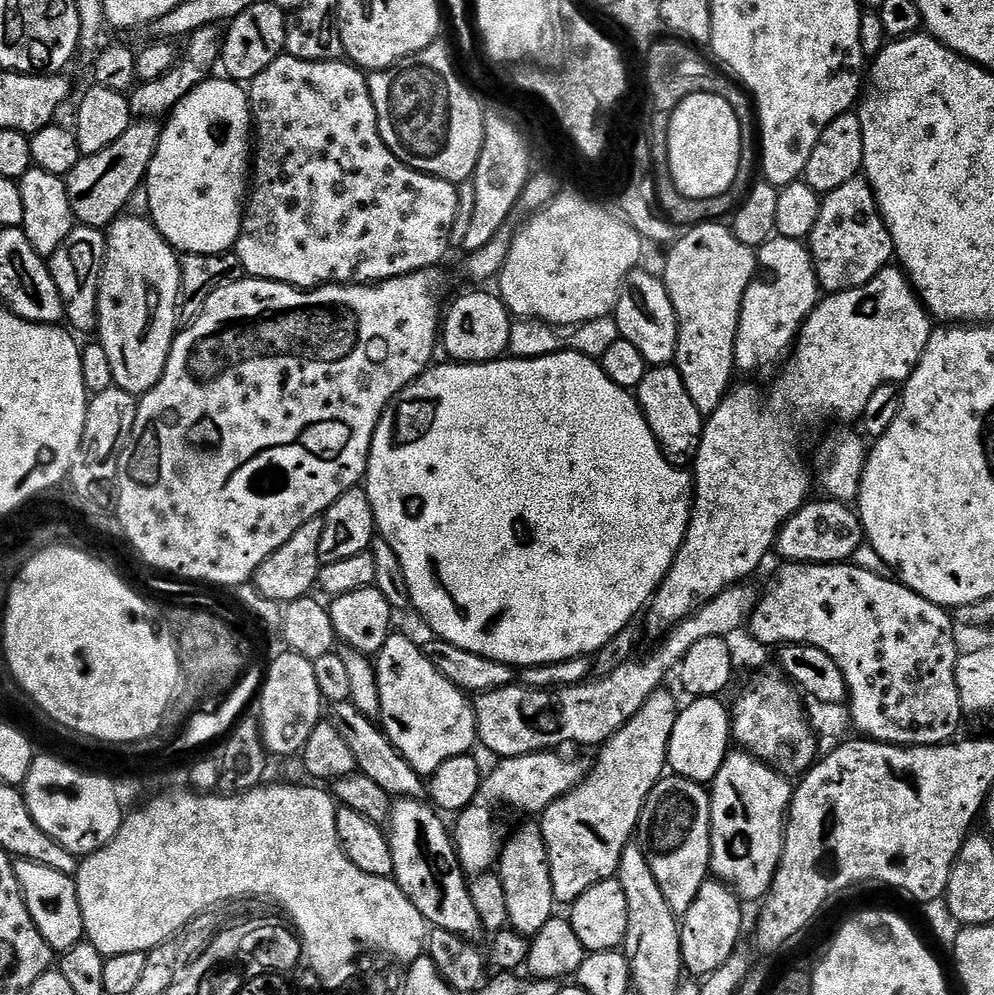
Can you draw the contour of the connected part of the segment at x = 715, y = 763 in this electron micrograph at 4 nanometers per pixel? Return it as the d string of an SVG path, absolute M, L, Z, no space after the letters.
M698 696L689 699L689 704L677 711L674 730L668 743L667 763L675 775L708 786L718 774L733 739L730 712L727 707L724 709L722 701L714 696Z

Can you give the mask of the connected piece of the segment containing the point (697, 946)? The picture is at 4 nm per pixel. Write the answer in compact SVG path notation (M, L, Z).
M715 878L705 880L702 890L698 890L698 898L682 914L680 925L680 949L684 959L684 968L692 976L706 978L714 974L736 951L740 940L740 927L744 924L744 916L740 913L741 901L730 891L727 884Z

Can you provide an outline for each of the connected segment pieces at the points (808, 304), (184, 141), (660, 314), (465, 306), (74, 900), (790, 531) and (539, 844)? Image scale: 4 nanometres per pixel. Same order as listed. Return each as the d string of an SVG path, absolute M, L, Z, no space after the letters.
M773 235L771 240L760 245L758 264L763 275L752 281L740 307L734 354L737 369L741 373L750 371L759 360L767 356L780 356L784 351L785 355L793 347L800 327L822 299L811 251L801 241Z
M209 78L204 80L178 102L167 117L168 125L161 127L156 142L156 153L152 155L152 161L148 167L146 177L146 189L148 188L148 212L147 215L152 225L160 231L162 238L170 247L176 249L177 253L193 256L194 254L222 254L235 249L236 239L240 236L240 223L244 221L244 209L246 207L246 189L250 184L250 141L254 136L254 121L252 119L252 106L248 93L237 81L227 78Z
M634 270L620 287L620 296L616 299L614 319L619 335L634 342L649 366L668 366L676 359L676 311L670 302L663 279L659 275L651 276L648 272Z
M472 292L469 296L460 296L452 304L452 309L447 309L446 315L442 320L442 348L448 351L447 359L452 362L459 362L461 364L490 364L493 360L501 359L508 352L508 343L510 342L510 330L514 323L513 317L508 311L508 307L505 306L503 300L500 299L499 295L493 294L492 296L488 292Z
M17 859L15 866L24 901L30 910L30 918L34 918L34 926L38 926L42 938L46 938L53 953L69 952L75 944L85 939L75 879L67 872L50 870L50 866L42 866L29 860Z
M815 500L798 509L780 527L775 551L780 551L785 561L794 564L842 564L851 561L866 542L859 515L836 500Z
M533 822L520 828L498 852L498 875L505 891L507 923L521 935L531 938L536 935L546 922L553 919L552 907L558 901L554 894L554 886L550 878L548 851L544 835L540 832L539 823Z

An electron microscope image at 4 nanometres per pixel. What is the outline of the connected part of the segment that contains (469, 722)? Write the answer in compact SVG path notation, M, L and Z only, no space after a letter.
M389 635L388 641L382 646L382 650L374 657L376 665L376 677L378 678L378 698L380 699L379 727L382 729L388 741L400 751L404 761L421 776L427 778L432 775L442 762L450 758L471 753L472 743L477 743L476 713L469 697L460 689L455 688L450 681L442 678L434 666L424 656L424 649L419 643L407 640L404 636Z

